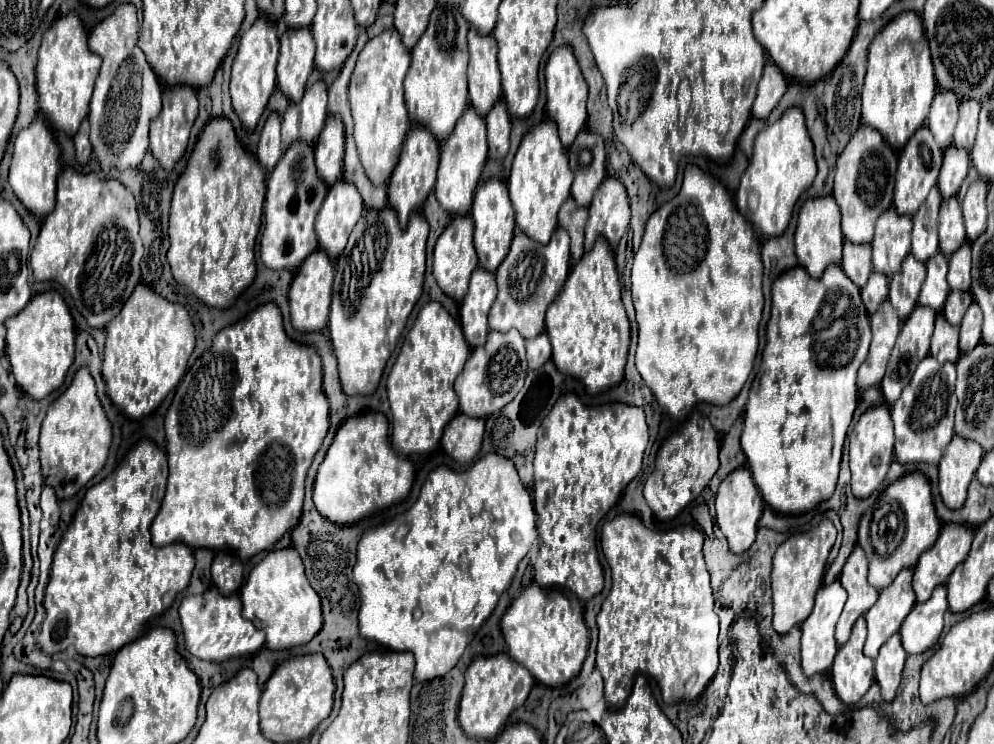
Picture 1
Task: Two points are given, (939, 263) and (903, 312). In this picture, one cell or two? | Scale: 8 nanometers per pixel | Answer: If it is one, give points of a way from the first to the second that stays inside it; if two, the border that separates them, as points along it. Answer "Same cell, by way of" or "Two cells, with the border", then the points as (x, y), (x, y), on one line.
Two cells, with the border (919, 304), (918, 299), (920, 289), (922, 288), (922, 285), (924, 284), (927, 275), (926, 264)

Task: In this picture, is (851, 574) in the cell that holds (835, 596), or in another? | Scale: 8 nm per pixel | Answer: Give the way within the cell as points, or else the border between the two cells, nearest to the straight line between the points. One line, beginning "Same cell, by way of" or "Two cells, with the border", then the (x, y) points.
Two cells, with the border (839, 580), (847, 593), (846, 604), (835, 628), (835, 638), (839, 646)

